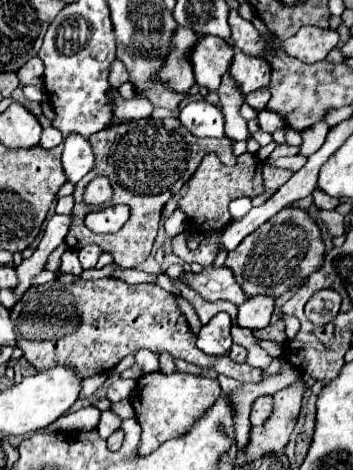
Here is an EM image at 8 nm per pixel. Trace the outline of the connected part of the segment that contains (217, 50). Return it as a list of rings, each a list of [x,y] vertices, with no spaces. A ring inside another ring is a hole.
[[[202,35],[200,43],[192,51],[192,65],[194,65],[194,77],[200,87],[206,87],[208,91],[218,91],[222,75],[232,65],[234,49],[220,37],[214,35]]]

